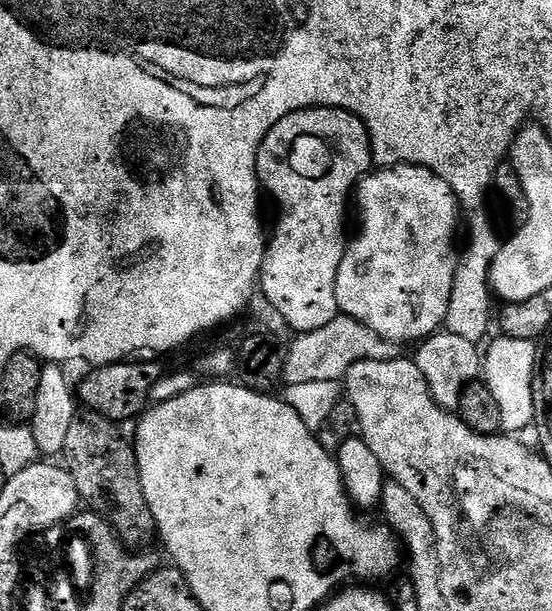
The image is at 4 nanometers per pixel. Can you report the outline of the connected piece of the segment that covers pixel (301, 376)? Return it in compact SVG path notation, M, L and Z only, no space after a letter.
M338 314L331 325L323 329L306 331L296 336L293 344L288 344L285 352L284 382L288 385L304 385L306 381L335 381L341 383L359 361L395 360L402 358L402 344L391 342L366 323L356 321L350 315Z

